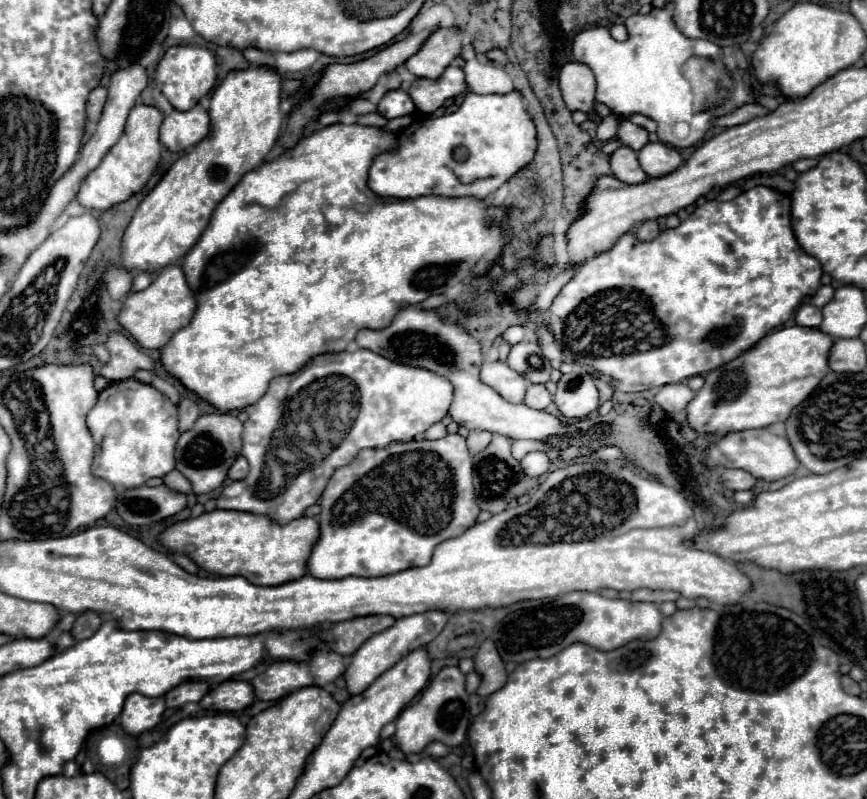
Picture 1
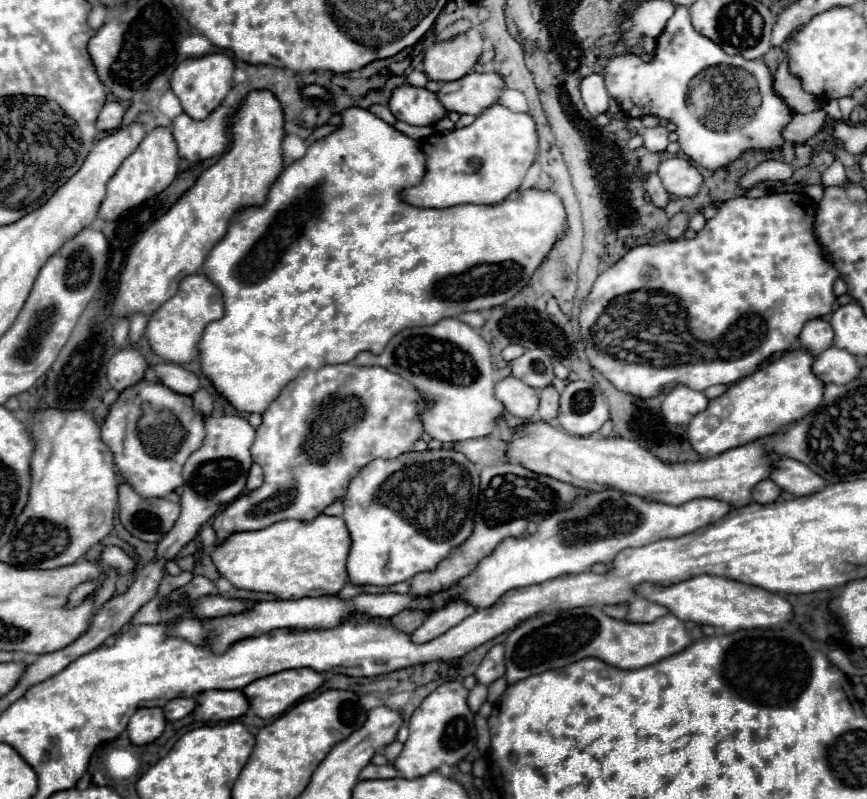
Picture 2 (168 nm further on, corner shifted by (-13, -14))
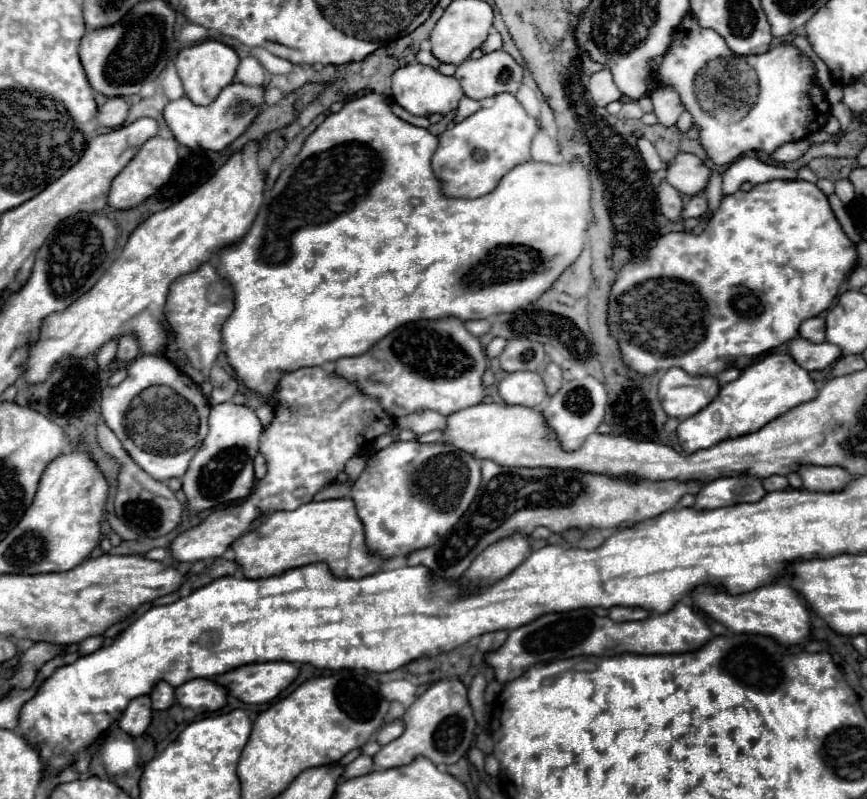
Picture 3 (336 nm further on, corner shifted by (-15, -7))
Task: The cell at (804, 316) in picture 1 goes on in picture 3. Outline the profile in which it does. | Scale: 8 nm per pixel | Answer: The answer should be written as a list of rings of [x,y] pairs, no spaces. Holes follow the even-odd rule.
[[[811,317],[811,319],[803,321],[803,325],[799,327],[799,335],[807,341],[823,343],[825,341],[825,319],[823,317]]]

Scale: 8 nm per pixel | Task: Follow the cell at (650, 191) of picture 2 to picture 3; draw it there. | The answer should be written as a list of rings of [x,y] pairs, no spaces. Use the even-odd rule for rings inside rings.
[[[667,181],[661,183],[659,187],[659,203],[661,203],[661,213],[669,219],[669,221],[683,221],[681,211],[683,211],[683,201],[677,189],[673,189]]]

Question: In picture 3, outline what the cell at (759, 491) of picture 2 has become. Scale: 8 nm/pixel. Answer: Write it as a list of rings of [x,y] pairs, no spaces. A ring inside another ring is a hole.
[[[771,475],[767,479],[763,479],[763,487],[771,493],[771,491],[785,491],[789,487],[789,481],[787,477],[783,475]]]

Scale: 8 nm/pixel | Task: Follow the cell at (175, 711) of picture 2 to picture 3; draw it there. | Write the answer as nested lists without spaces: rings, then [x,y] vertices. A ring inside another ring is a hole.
[[[157,681],[149,697],[153,709],[169,709],[175,703],[175,689],[167,681]]]

